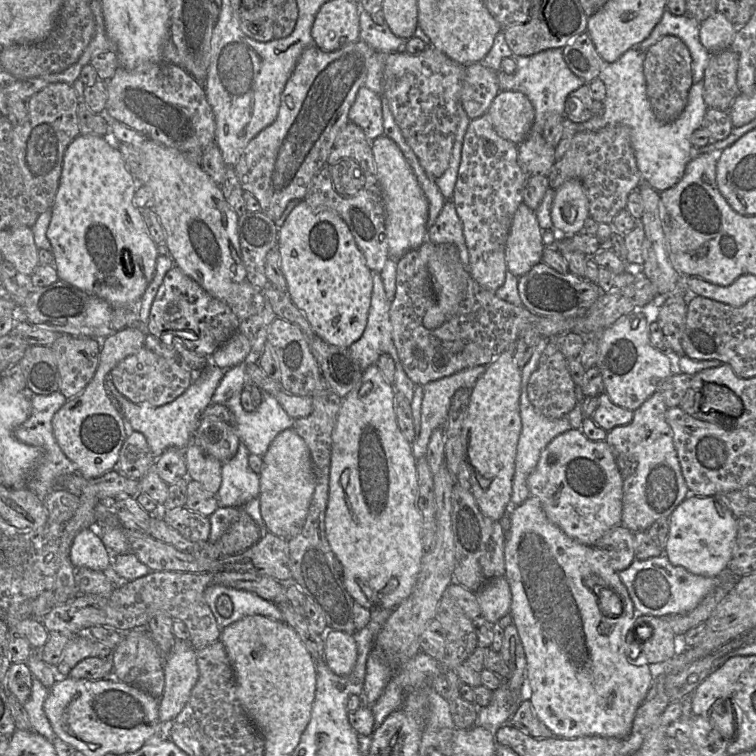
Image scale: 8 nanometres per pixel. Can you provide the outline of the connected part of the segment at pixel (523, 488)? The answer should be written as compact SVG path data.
M541 338L530 360L521 369L520 417L522 429L517 445L515 472L512 481L512 494L510 500L511 502L510 507L517 507L521 505L531 496L527 485L527 479L535 469L539 461L541 452L555 437L572 428L566 416L557 419L548 418L537 412L528 398L527 386L529 378L531 377L532 373L536 370L540 357L548 344L549 338Z

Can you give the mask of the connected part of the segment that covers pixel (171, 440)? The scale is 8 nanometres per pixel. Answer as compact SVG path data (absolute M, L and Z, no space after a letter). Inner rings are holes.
M209 363L204 369L196 373L194 380L183 394L174 401L161 406L133 403L124 397L110 382L107 382L107 391L113 404L119 410L121 408L123 418L131 424L134 431L140 432L146 437L153 455L158 458L170 447L185 450L193 440L195 431L202 419L202 413L212 403L212 397L225 371L214 363Z

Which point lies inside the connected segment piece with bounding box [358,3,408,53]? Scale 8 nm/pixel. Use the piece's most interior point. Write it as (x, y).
(380, 38)

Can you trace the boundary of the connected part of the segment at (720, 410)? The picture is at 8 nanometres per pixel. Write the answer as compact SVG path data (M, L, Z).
M706 383L702 390L701 411L711 417L737 418L743 412L741 399L728 387L716 383Z

